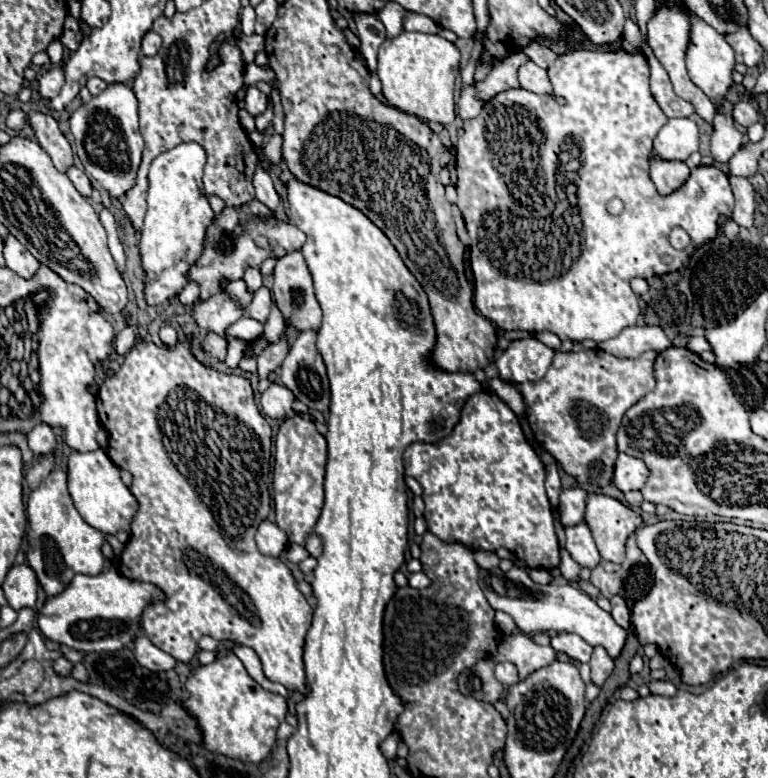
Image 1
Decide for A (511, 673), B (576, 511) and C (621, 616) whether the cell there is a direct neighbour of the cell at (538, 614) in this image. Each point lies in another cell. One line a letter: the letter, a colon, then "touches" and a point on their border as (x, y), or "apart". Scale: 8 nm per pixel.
A: apart
B: apart
C: touches (617, 622)

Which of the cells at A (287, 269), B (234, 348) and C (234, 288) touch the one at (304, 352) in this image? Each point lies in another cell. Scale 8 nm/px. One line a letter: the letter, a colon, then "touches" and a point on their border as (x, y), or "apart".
A: touches (306, 330)
B: apart
C: apart

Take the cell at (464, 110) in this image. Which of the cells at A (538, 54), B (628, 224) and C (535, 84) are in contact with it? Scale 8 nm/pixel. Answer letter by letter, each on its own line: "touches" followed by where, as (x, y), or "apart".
A: apart
B: touches (474, 116)
C: apart

